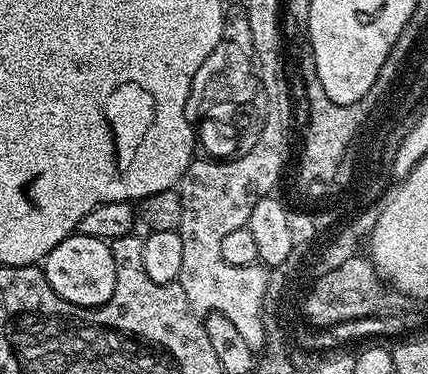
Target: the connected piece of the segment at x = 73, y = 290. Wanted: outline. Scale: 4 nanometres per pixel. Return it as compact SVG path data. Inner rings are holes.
M80 233L67 236L45 255L43 270L51 289L55 289L63 301L71 301L71 305L102 307L111 293L115 293L115 257L112 246L104 239Z

